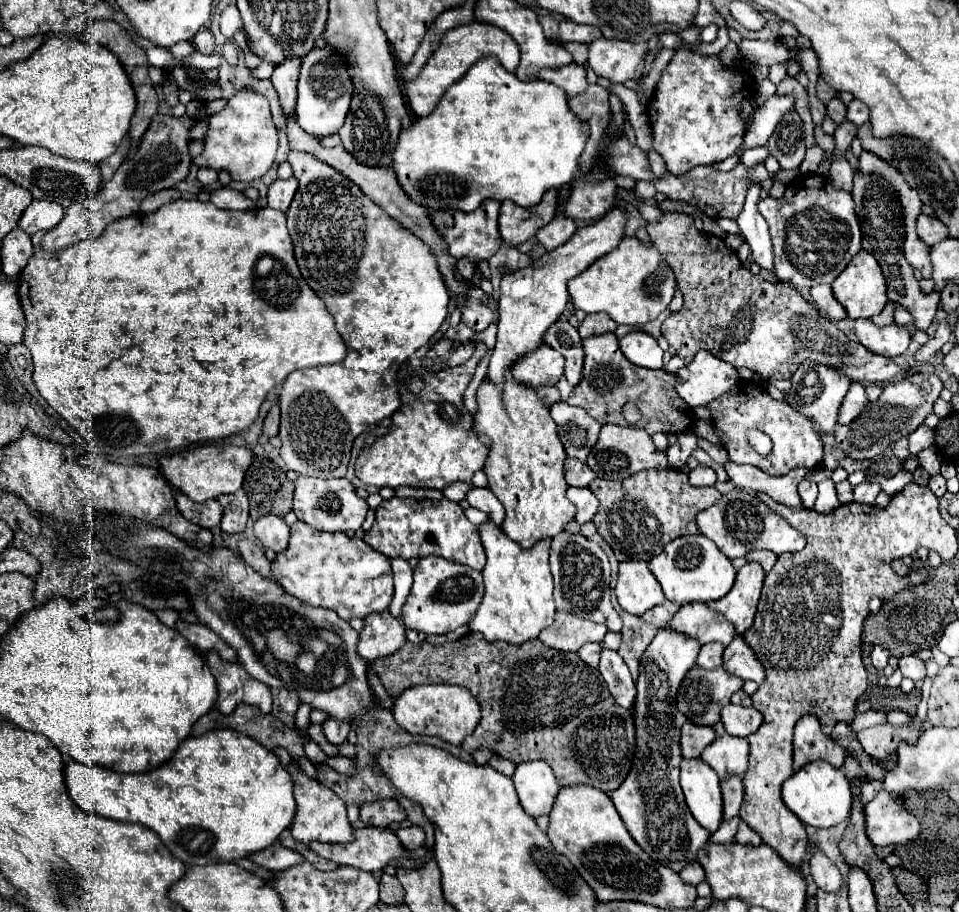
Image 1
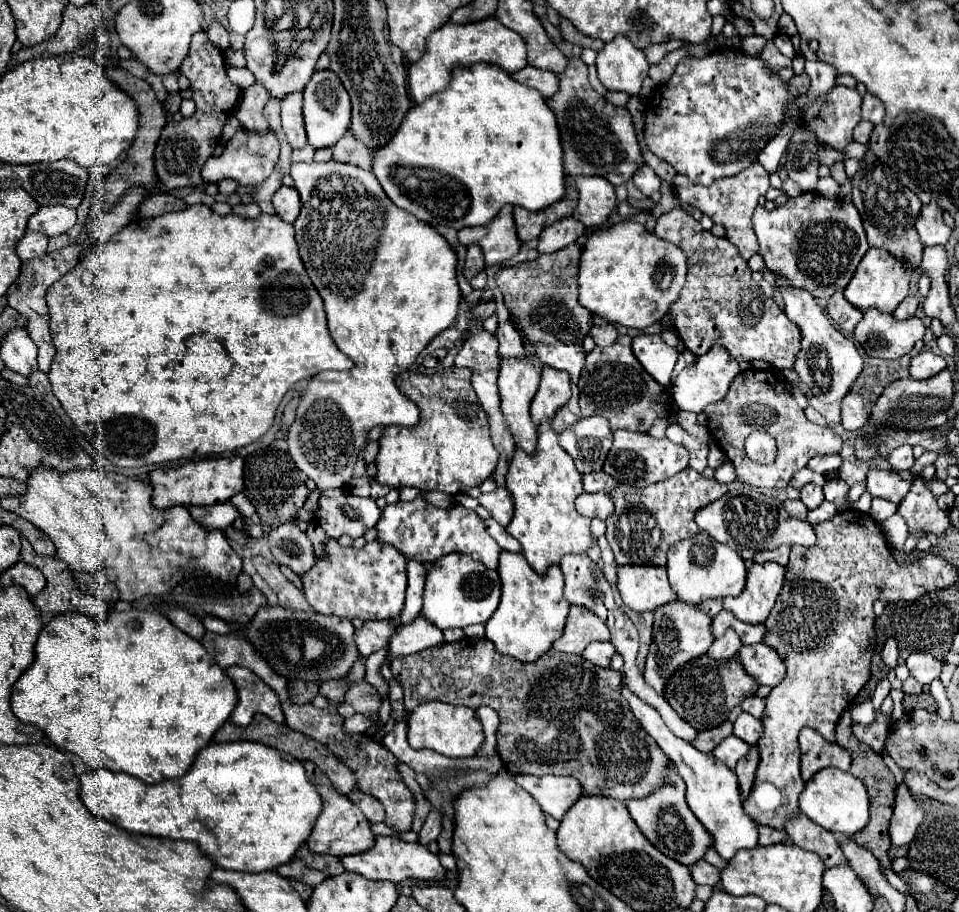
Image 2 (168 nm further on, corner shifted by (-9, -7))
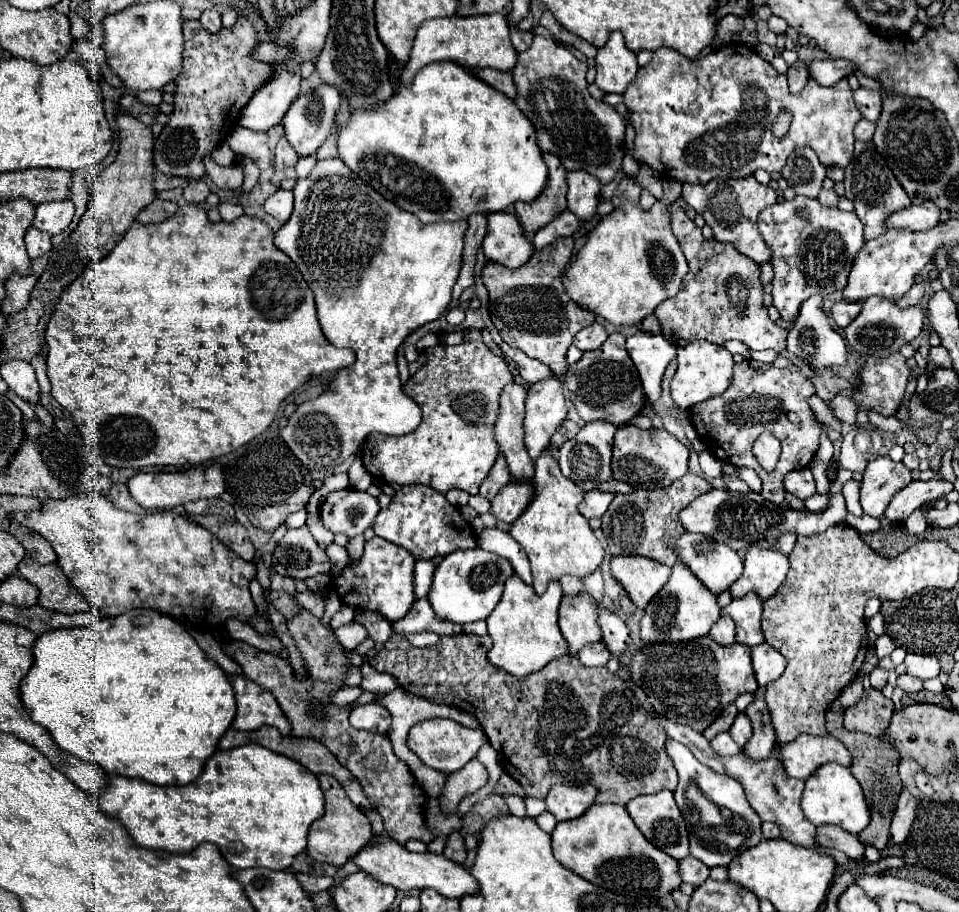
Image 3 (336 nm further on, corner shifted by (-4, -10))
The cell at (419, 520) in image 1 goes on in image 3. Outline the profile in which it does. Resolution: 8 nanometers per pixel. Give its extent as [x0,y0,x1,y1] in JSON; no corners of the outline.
[374,484,476,560]

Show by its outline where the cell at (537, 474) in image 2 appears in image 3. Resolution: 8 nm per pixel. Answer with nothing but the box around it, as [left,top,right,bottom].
[510,450,604,594]

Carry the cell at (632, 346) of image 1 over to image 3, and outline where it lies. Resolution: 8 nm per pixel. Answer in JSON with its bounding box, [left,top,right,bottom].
[626,332,676,402]

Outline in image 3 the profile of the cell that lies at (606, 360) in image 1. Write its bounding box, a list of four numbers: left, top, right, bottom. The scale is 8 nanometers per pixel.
[564,332,644,426]

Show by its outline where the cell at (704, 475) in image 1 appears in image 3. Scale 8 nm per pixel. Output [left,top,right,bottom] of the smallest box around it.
[738,468,762,492]

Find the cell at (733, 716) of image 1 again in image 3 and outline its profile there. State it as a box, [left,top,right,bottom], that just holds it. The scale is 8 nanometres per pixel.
[730,714,752,748]

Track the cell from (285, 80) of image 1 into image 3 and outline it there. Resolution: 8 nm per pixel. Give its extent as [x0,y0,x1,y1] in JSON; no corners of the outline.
[274,138,298,170]

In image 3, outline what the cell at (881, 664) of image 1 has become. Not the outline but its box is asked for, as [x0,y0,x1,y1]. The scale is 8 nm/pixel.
[876,634,894,658]

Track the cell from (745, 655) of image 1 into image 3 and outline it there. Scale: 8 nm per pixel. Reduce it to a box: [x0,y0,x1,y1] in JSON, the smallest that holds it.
[752,644,786,686]

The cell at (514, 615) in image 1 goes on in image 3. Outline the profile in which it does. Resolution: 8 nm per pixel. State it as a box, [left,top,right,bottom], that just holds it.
[486,576,568,678]

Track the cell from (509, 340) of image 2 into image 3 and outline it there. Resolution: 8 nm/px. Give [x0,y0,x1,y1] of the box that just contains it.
[500,342,554,384]

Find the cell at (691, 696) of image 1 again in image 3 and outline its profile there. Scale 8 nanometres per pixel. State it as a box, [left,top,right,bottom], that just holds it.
[628,636,758,732]

